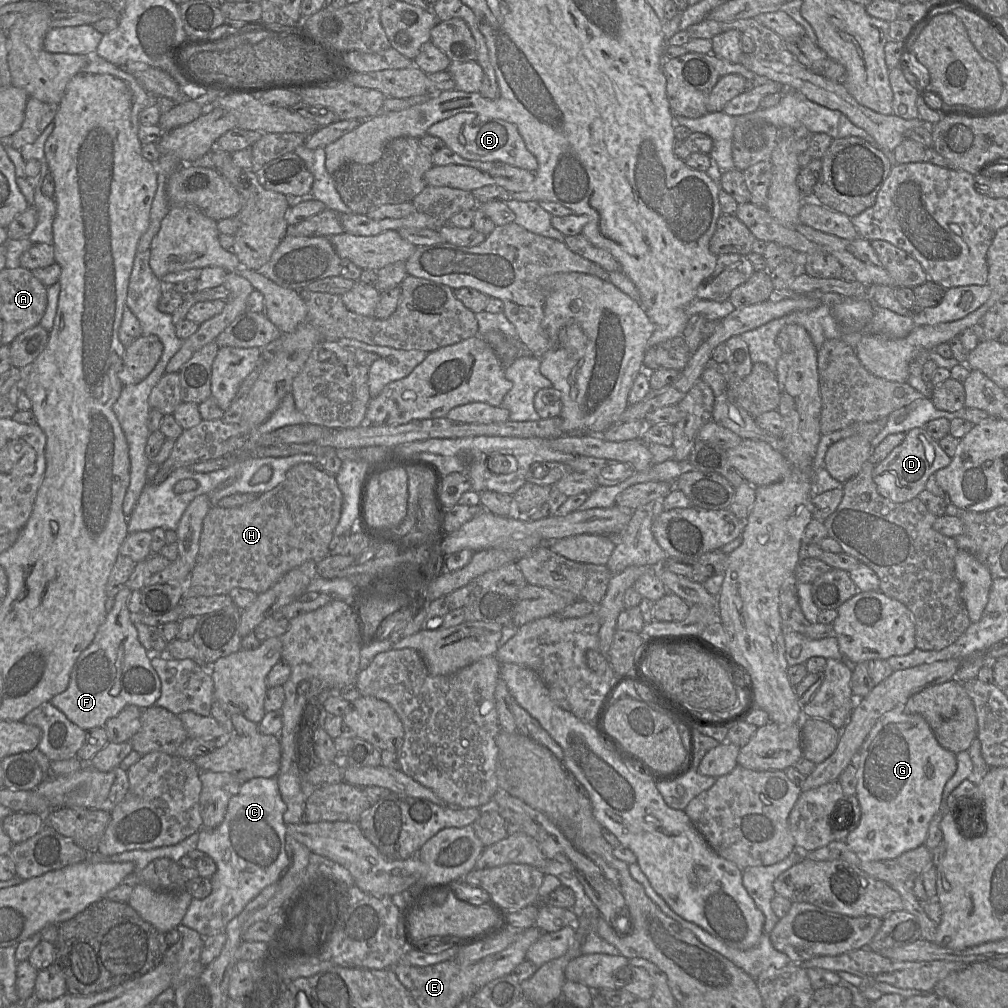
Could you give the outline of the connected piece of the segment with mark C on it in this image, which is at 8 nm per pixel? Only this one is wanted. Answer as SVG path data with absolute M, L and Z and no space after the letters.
M256 777L242 782L237 794L231 797L222 823L214 829L202 827L199 830L197 849L211 857L216 863L217 870L211 877L211 893L203 899L192 898L191 903L182 919L182 923L196 930L203 937L224 932L227 924L246 905L252 901L267 886L277 882L289 866L285 851L287 834L283 815L287 809L281 798L276 777Z

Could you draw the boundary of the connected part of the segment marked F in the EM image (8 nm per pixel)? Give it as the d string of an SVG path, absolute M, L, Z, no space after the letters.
M125 585L114 597L115 604L107 613L105 621L99 626L93 642L80 654L74 664L68 688L55 695L50 701L71 722L85 731L104 727L108 719L118 715L127 705L135 705L142 710L154 706L161 695L160 678L151 665L150 653L138 639L137 628L133 620L134 615L128 609L131 592L130 588Z

